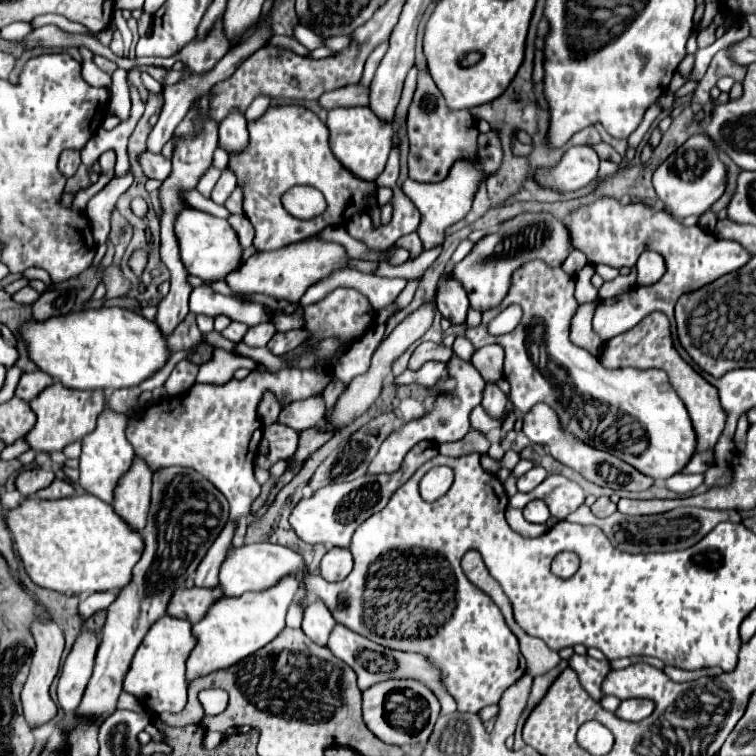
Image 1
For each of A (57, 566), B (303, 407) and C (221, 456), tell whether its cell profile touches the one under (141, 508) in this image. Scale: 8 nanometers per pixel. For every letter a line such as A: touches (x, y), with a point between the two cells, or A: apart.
A: touches (123, 519)
B: apart
C: touches (145, 460)

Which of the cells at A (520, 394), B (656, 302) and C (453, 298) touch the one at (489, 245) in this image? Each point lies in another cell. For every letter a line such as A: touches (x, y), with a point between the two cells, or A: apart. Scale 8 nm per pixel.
A: touches (512, 278)
B: touches (570, 234)
C: touches (462, 287)

